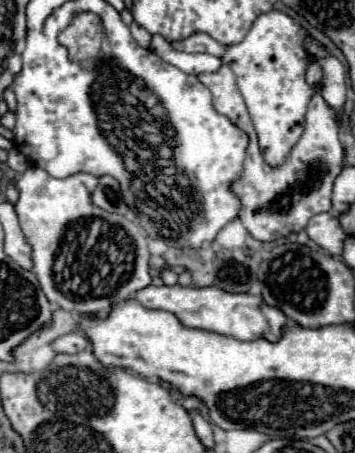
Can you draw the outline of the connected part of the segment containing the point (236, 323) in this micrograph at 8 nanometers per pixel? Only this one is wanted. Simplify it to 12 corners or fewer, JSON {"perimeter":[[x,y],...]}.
{"perimeter":[[146,286],[134,298],[182,326],[278,342],[288,318],[262,296]]}

